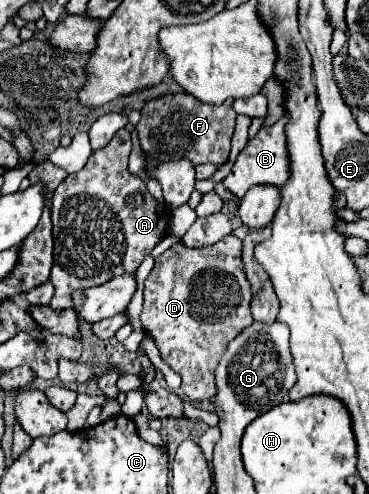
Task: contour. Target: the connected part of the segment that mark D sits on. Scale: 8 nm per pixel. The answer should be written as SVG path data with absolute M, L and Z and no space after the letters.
M227 235L225 239L217 241L211 247L201 247L201 249L191 249L185 247L183 243L175 243L169 247L161 257L155 259L155 267L145 279L145 289L143 289L143 313L141 313L141 323L147 335L153 337L161 359L181 375L181 391L191 399L191 401L203 401L211 399L217 393L215 387L215 369L227 349L227 345L253 323L249 303L251 303L251 291L249 283L243 273L243 263L241 263L241 239L235 235Z

